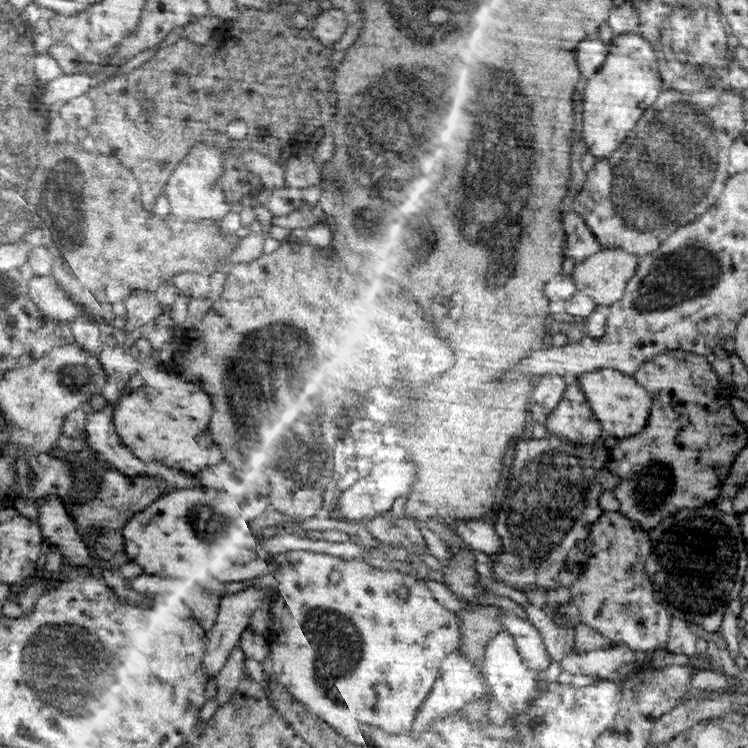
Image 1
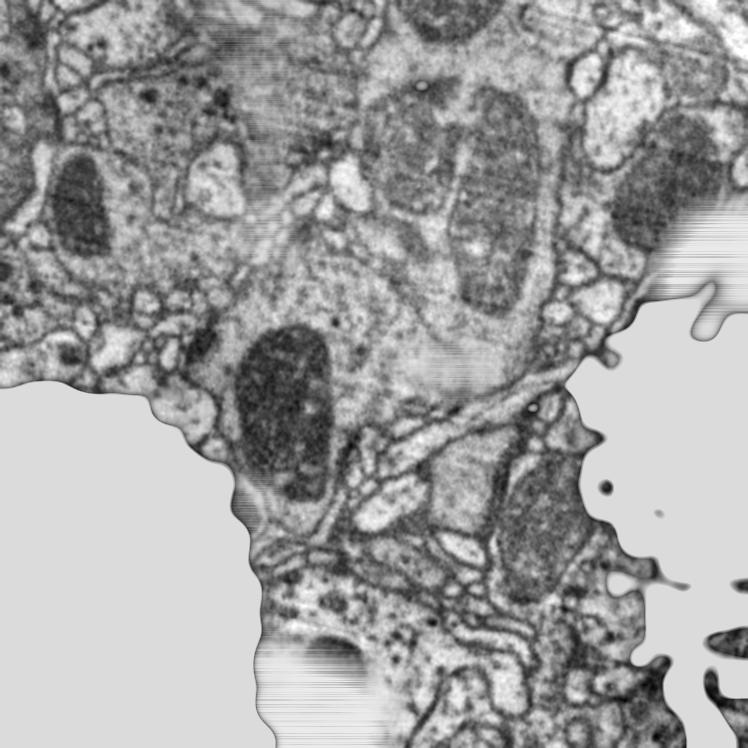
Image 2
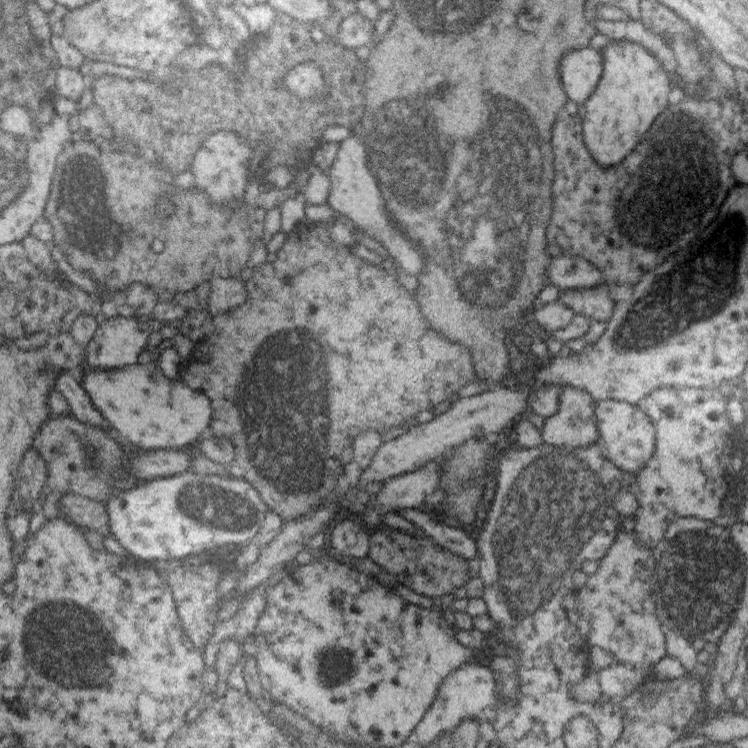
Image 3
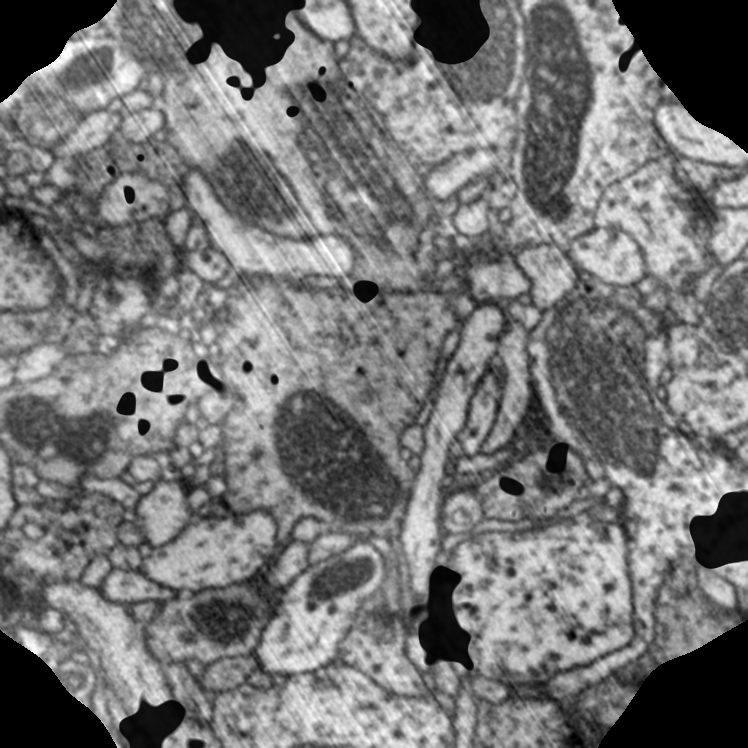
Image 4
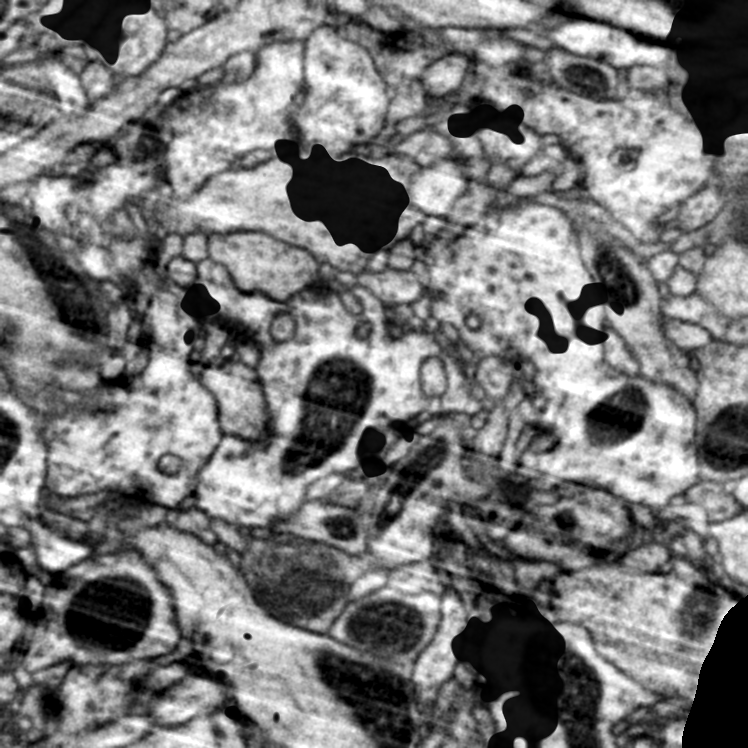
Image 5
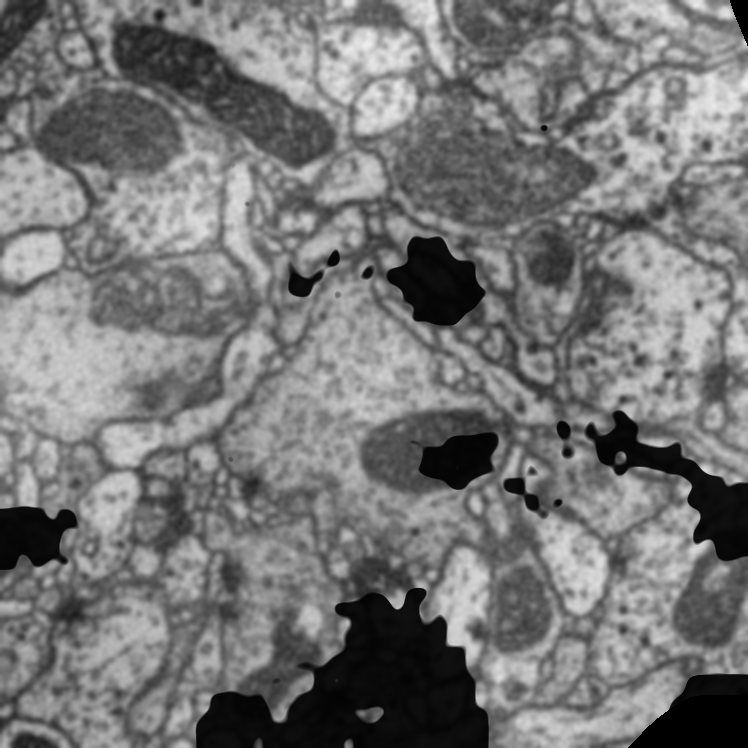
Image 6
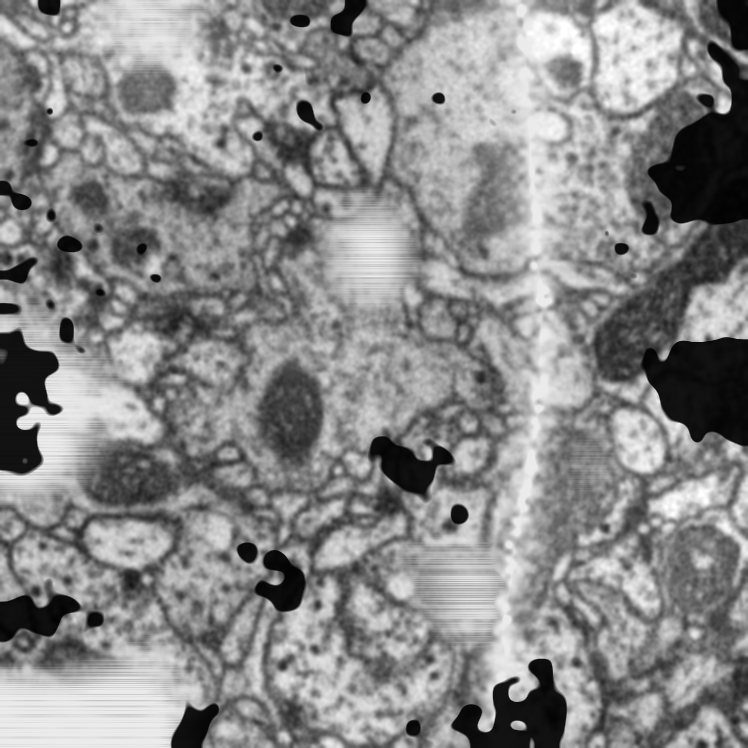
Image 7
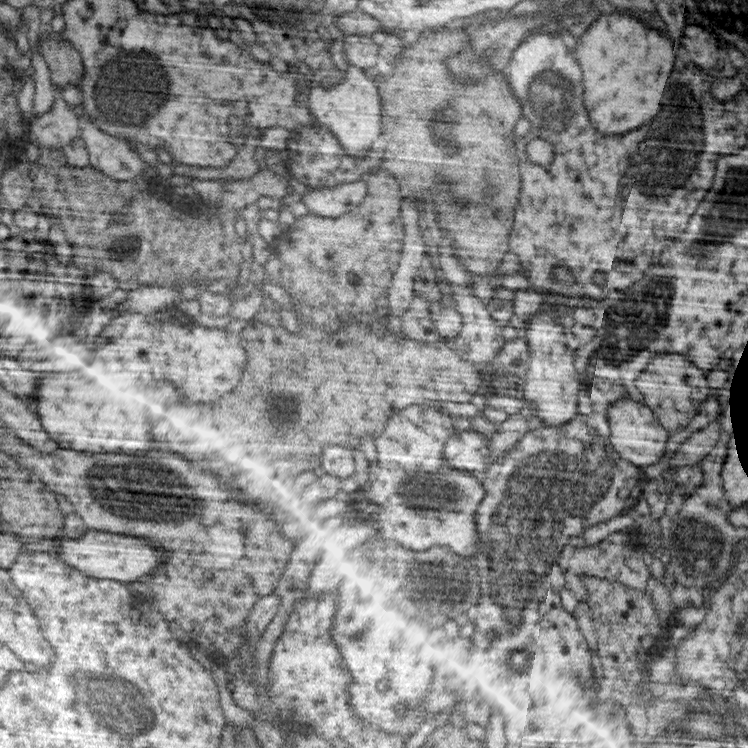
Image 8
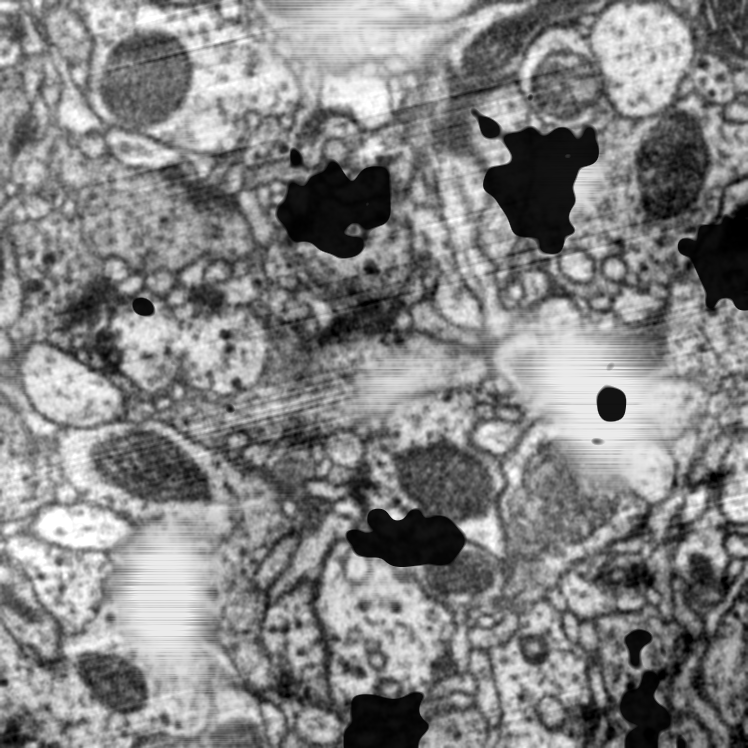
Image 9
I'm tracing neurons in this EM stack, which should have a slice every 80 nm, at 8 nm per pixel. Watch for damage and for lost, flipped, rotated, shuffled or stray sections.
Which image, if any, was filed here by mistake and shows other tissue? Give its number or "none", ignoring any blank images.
5

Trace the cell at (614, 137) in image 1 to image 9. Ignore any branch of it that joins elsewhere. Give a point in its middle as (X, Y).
(644, 48)

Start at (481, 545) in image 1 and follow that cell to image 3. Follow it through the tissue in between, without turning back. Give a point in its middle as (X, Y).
(459, 542)

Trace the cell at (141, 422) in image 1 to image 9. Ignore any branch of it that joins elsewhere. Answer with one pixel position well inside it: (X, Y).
(70, 394)

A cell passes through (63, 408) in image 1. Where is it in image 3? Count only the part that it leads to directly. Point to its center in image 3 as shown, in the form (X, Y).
(18, 382)

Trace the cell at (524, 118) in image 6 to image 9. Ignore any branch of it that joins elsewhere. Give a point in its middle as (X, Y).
(615, 592)

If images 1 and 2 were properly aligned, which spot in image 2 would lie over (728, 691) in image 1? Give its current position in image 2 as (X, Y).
(730, 713)

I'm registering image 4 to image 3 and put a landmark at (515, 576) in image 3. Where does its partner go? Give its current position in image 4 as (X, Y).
(613, 434)

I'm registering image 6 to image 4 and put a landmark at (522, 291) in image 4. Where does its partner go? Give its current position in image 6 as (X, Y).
(369, 205)

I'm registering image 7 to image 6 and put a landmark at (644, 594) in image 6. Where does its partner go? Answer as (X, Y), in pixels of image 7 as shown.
(97, 597)

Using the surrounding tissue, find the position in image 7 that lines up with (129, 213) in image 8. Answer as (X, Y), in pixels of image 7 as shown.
(143, 213)

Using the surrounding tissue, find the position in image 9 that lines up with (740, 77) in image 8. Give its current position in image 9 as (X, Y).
(745, 104)

